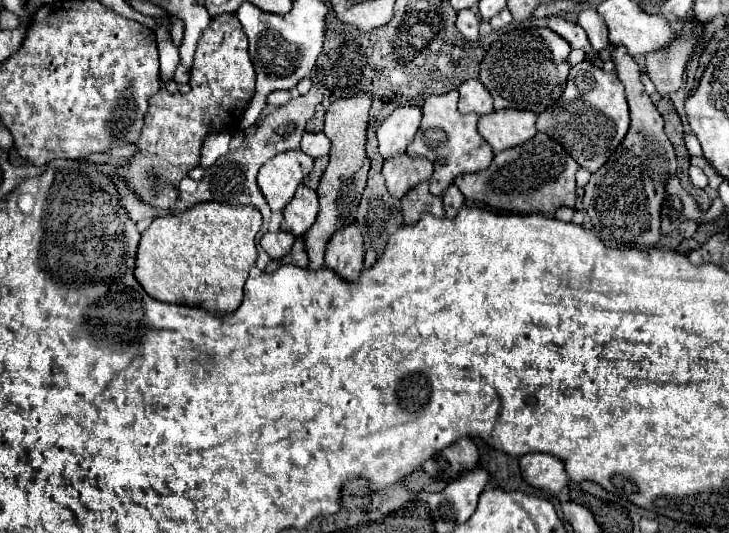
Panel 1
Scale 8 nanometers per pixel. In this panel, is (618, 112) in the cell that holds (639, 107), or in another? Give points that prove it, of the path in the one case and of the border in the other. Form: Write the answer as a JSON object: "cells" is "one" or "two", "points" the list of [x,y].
{"cells":"two","points":[[591,173],[595,173],[606,163],[630,130],[630,106],[626,99],[625,87],[620,79],[618,79],[618,74],[615,71]]}

